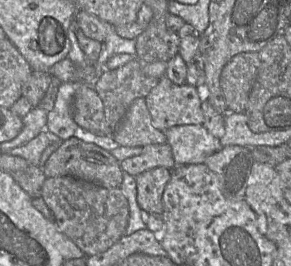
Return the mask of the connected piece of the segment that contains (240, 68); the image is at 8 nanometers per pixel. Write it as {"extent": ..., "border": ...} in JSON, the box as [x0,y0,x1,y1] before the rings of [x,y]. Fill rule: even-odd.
{"extent":[220,52,259,113],"border":[[[242,52],[231,58],[220,75],[220,88],[228,111],[245,113],[259,67],[259,52]]]}

